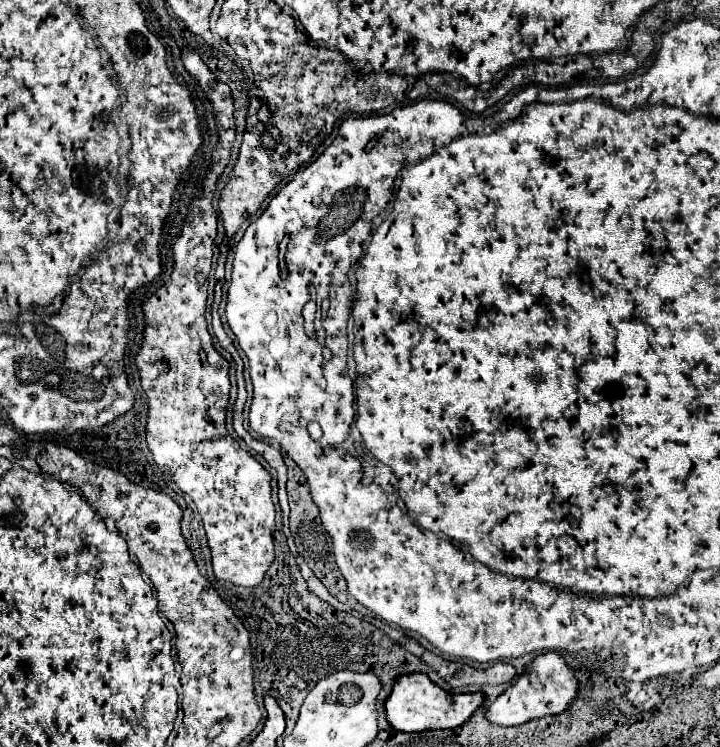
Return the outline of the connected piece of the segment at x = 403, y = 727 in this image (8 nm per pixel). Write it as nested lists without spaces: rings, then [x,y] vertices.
[[[406,673],[398,677],[392,693],[384,701],[386,719],[396,731],[426,731],[426,729],[452,729],[462,725],[484,701],[482,693],[448,693],[430,681],[426,673]]]

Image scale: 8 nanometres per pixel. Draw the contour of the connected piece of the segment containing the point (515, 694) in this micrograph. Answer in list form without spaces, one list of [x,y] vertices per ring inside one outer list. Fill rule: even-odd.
[[[544,653],[538,655],[532,663],[528,673],[522,673],[516,683],[512,683],[488,709],[486,717],[494,725],[522,725],[528,719],[544,717],[544,715],[556,715],[568,709],[572,699],[578,693],[578,679],[574,673],[566,667],[564,659],[556,653]]]

